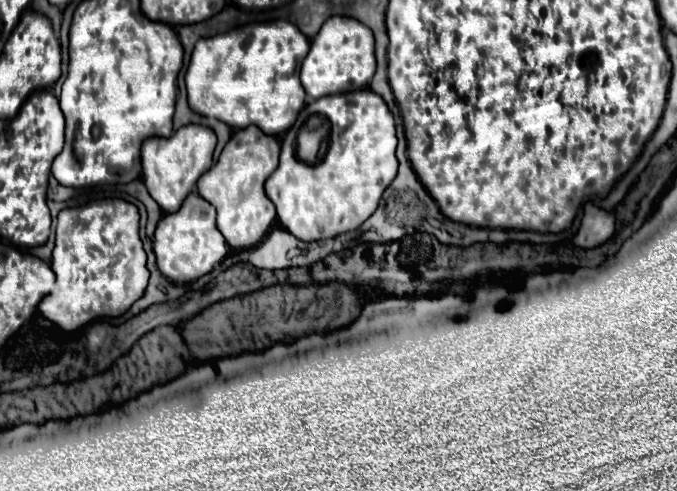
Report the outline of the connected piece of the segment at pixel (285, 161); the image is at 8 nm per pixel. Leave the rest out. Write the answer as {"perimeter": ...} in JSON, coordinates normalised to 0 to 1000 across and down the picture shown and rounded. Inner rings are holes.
{"perimeter":[[[549,183],[464,204],[443,228],[443,253],[464,232],[482,236],[487,257],[467,330],[458,334],[440,318],[437,285],[443,257],[437,253],[417,285],[414,338],[393,367],[393,399],[405,411],[414,456],[449,493],[496,485],[499,477],[532,464],[552,436],[567,387],[588,350],[582,240],[567,204]]]}

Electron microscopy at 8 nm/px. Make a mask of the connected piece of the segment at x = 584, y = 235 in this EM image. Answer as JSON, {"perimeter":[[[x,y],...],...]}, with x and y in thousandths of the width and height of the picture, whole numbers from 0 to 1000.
{"perimeter":[[[869,411],[863,420],[857,468],[851,473],[845,493],[854,505],[880,505],[892,497],[904,477],[907,477],[907,436]]]}

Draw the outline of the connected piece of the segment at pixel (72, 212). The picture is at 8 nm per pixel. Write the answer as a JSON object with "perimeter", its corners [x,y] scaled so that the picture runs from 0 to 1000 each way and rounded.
{"perimeter":[[[168,403],[124,424],[92,428],[86,436],[83,505],[74,542],[83,558],[83,582],[56,619],[56,631],[74,656],[106,676],[139,648],[180,644],[210,607],[222,566],[216,513],[204,481],[204,424]]]}

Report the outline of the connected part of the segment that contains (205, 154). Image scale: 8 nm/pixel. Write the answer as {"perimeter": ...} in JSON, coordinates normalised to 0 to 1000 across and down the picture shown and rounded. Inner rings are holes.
{"perimeter":[[[278,253],[260,265],[251,281],[219,281],[210,293],[210,358],[222,399],[233,420],[251,436],[260,432],[275,399],[290,379],[290,367],[313,338],[313,310],[319,297],[319,273],[304,257]]]}

